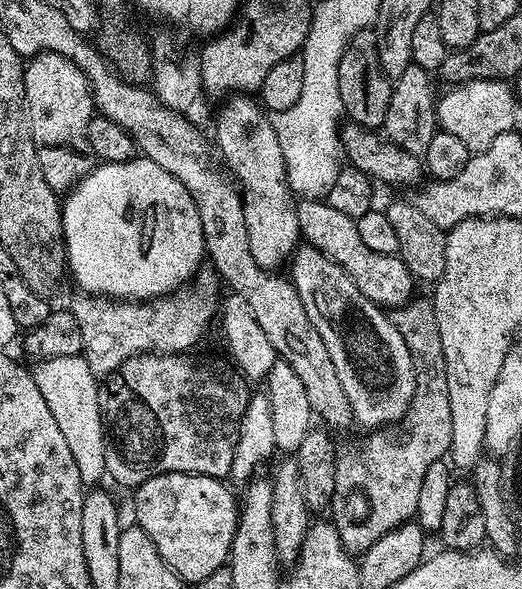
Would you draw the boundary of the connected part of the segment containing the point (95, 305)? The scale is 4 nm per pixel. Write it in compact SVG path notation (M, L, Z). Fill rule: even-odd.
M201 269L194 278L179 291L171 295L151 301L113 301L107 297L93 297L83 293L70 304L72 316L78 321L78 329L82 329L82 356L89 363L90 369L97 377L115 376L120 367L130 357L145 353L184 353L200 339L200 334L208 327L211 319L218 315L218 300L222 295L222 283L215 271Z

